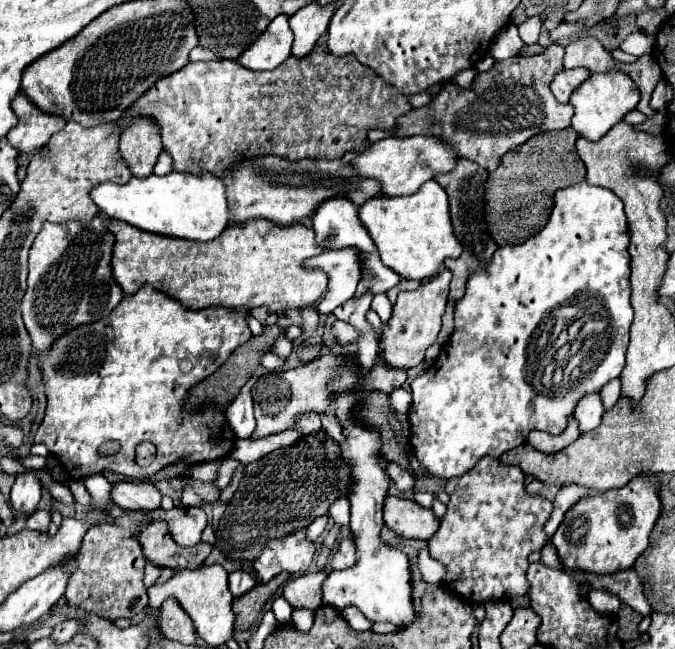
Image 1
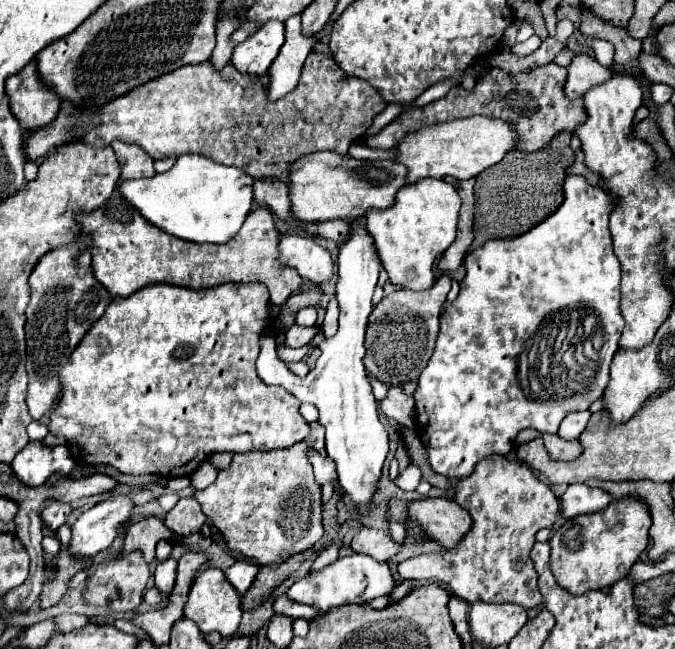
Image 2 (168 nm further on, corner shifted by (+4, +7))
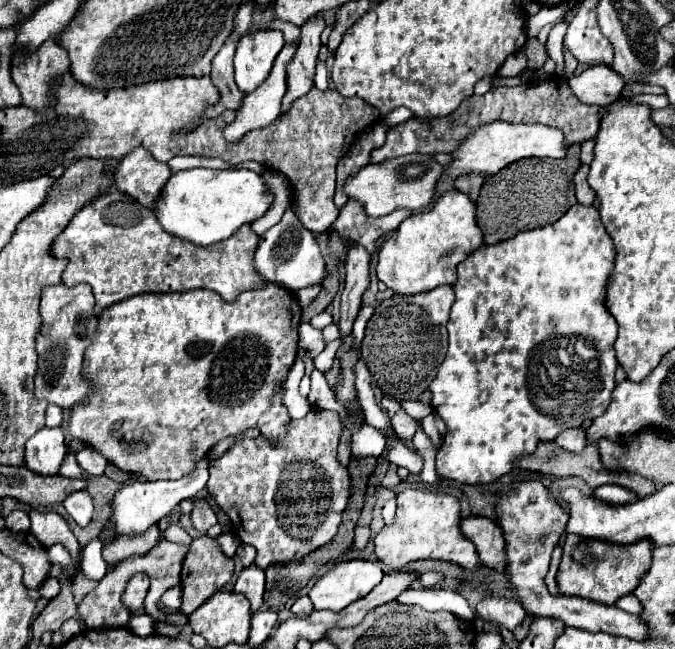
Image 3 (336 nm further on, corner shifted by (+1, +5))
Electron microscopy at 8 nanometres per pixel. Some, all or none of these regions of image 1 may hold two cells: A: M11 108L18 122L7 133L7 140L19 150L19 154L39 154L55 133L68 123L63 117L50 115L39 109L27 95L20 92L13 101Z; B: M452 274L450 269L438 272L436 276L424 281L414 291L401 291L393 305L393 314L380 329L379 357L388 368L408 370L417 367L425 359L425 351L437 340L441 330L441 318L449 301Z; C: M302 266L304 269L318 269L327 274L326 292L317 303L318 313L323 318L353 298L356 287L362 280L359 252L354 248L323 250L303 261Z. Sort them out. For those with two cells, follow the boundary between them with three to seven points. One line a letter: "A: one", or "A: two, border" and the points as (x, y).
A: one
B: one
C: one

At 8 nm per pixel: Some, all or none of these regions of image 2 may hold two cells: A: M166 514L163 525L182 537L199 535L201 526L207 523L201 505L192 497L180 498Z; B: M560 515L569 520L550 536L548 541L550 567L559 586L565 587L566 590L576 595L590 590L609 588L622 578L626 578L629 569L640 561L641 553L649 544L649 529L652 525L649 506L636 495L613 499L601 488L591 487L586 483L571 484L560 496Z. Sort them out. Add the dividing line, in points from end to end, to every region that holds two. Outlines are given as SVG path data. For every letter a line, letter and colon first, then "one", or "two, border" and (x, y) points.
A: one
B: two, border (613, 499), (602, 509), (590, 513), (578, 513), (569, 519)

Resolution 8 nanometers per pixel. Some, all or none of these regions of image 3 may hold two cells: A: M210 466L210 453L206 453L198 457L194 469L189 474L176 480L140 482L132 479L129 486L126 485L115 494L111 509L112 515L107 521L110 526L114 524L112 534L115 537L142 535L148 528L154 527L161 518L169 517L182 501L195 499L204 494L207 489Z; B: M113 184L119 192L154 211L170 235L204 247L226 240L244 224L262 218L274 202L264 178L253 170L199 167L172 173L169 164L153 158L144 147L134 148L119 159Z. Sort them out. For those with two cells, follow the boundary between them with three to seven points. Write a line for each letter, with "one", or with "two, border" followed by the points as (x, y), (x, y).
A: one
B: two, border (173, 173), (158, 194), (154, 202), (154, 210)

